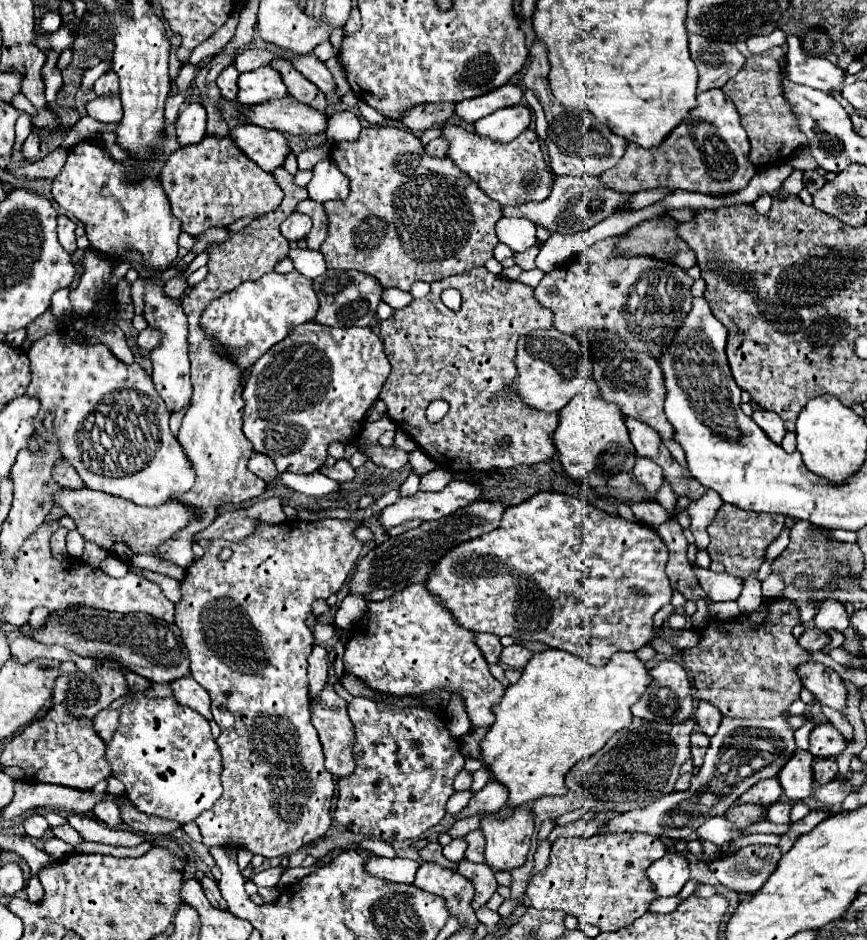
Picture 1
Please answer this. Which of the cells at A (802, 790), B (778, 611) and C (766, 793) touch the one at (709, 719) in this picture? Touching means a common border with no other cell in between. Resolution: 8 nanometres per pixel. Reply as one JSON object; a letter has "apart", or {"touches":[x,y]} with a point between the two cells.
{"A":"apart","B":{"touches":[713,705]},"C":"apart"}

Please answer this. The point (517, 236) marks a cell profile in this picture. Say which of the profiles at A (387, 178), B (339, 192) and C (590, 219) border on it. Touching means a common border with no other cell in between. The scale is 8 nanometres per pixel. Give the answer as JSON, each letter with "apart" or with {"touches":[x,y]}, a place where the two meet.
{"A":{"touches":[495,229]},"B":"apart","C":{"touches":[521,217]}}

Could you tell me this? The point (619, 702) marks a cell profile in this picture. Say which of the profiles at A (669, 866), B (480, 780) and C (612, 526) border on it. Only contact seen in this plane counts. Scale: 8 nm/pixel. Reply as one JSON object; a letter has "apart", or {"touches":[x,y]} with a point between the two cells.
{"A":"apart","B":{"touches":[488,771]},"C":{"touches":[588,662]}}

